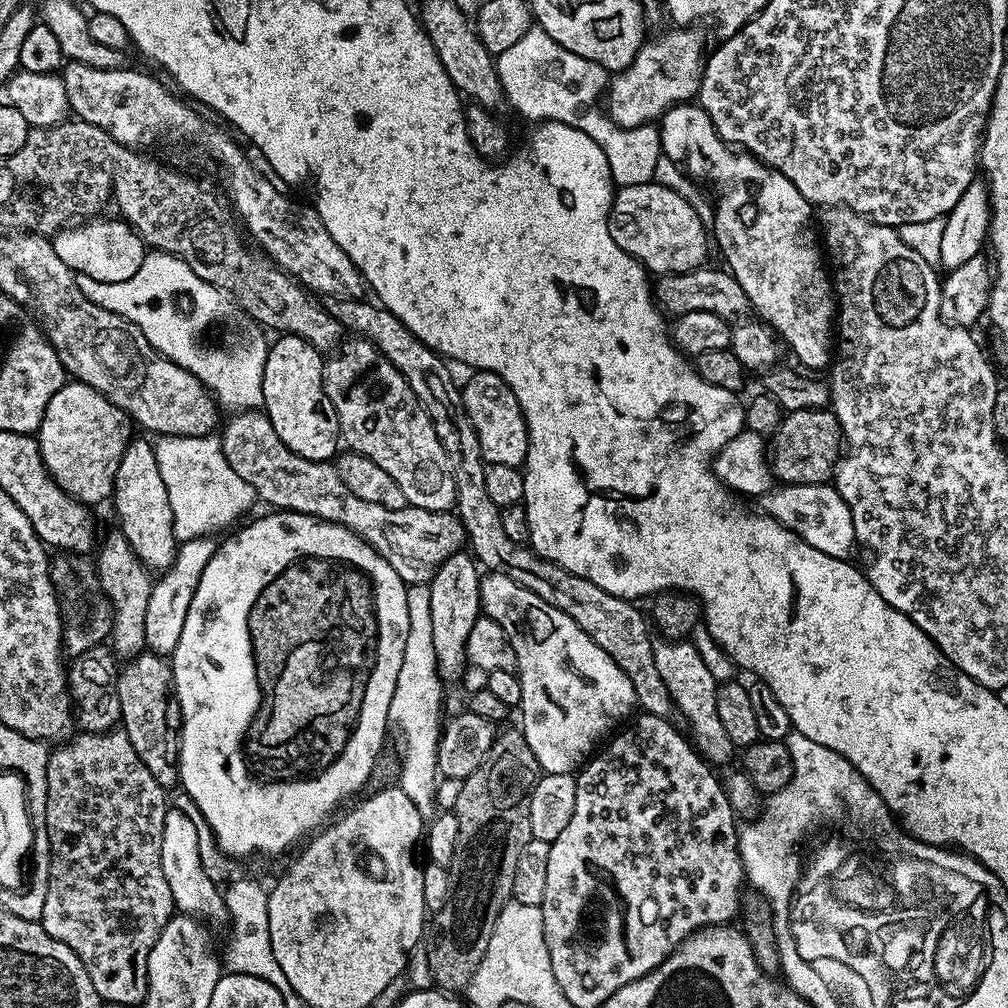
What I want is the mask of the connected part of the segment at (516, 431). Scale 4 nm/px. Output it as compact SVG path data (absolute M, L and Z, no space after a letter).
M476 370L471 375L462 384L464 409L478 434L485 461L520 468L528 449L528 423L522 406L518 406L518 398L514 398L514 390L510 390L510 386L506 386L506 382L493 372Z

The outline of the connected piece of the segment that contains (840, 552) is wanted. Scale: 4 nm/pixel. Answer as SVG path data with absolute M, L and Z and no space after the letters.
M781 483L759 497L758 504L763 515L774 518L782 526L786 526L795 536L800 536L802 542L814 546L814 550L822 550L822 554L830 554L830 558L846 561L853 559L852 551L857 551L858 545L850 506L846 506L842 494L831 483Z

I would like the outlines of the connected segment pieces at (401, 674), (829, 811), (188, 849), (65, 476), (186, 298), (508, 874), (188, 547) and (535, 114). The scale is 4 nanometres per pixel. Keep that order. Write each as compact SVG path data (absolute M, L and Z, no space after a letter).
M409 584L406 594L406 606L410 614L410 630L406 634L406 650L402 650L402 670L398 670L398 682L394 686L394 698L390 698L388 723L393 729L400 731L400 740L404 743L404 753L400 756L400 780L398 786L418 806L418 810L428 818L437 811L436 780L438 769L436 759L438 750L434 746L420 748L420 728L416 724L408 724L408 712L436 712L444 700L445 685L440 679L440 671L436 668L436 651L434 650L434 634L430 630L430 590L428 584Z
M795 730L788 733L787 746L794 762L794 774L790 782L782 790L771 793L768 800L763 801L762 811L748 825L739 829L740 857L744 863L744 874L749 885L752 884L757 893L766 901L768 909L772 912L772 925L774 926L774 938L780 955L780 972L783 983L792 988L801 996L803 992L826 992L826 978L810 964L804 964L800 956L796 956L799 948L792 948L792 940L788 940L789 934L794 932L790 923L789 912L791 900L797 895L796 883L800 880L800 868L802 872L802 856L800 860L800 843L804 835L813 829L813 824L818 818L832 818L838 814L842 806L842 800L836 797L836 791L840 784L849 780L852 783L852 792L860 796L864 804L874 800L871 785L865 782L860 773L852 767L852 764L842 754L830 750L826 746L818 746L806 734Z
M176 806L169 807L166 822L162 822L162 854L160 855L162 858L162 874L166 874L166 883L170 885L172 903L177 913L185 916L195 916L209 925L227 925L229 917L228 907L224 904L224 893L219 887L216 889L211 874L204 869L204 856L200 853L200 832L196 829L197 821L193 820L182 809L176 808Z
M66 382L46 406L38 433L40 453L49 474L66 494L97 506L112 495L122 454L126 454L126 446L134 439L132 428L132 417L98 394L98 390L79 382Z
M159 250L149 251L144 257L142 266L134 274L130 274L126 282L98 282L98 278L81 275L77 275L76 281L78 290L82 290L87 300L134 322L134 326L138 326L142 334L146 334L150 346L154 346L163 356L197 376L215 396L216 403L221 409L232 408L230 410L233 413L239 413L245 409L259 409L263 405L262 374L270 347L269 341L267 339L264 341L265 333L259 327L249 326L250 328L242 329L240 336L234 337L225 348L207 348L200 341L200 335L223 314L226 296L210 282L198 278L179 256Z
M515 731L497 735L478 770L462 781L456 796L458 842L450 865L454 887L446 906L434 914L436 937L428 952L428 968L436 979L435 987L449 994L463 993L470 978L474 978L490 934L494 934L494 922L498 922L498 914L512 899L514 866L518 866L526 842L533 839L530 798L541 770L523 731Z
M207 536L183 541L177 547L174 562L155 579L145 617L145 647L149 651L168 656L177 648L178 638L182 634L182 626L185 625L190 602L193 601L193 596L197 592L202 570L206 570L210 558L216 553L218 544L214 541L213 537Z
M534 26L510 49L495 57L494 63L504 87L505 101L512 103L526 119L531 122L553 120L574 126L602 146L602 154L606 154L606 162L610 162L613 185L625 188L653 183L655 166L662 155L660 129L655 123L624 128L608 116L600 103L609 86L610 74L598 66L598 62L566 50Z

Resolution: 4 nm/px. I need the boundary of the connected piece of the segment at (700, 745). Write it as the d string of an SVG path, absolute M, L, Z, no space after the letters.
M660 638L653 643L652 649L654 666L658 666L658 674L662 674L662 682L666 682L666 690L672 698L675 711L684 715L690 736L692 731L691 739L694 741L696 751L713 766L730 763L734 745L726 735L721 719L718 718L718 694L716 693L718 682L714 674L710 674L706 662L702 662L702 654L698 654L698 650L688 638L683 640Z

